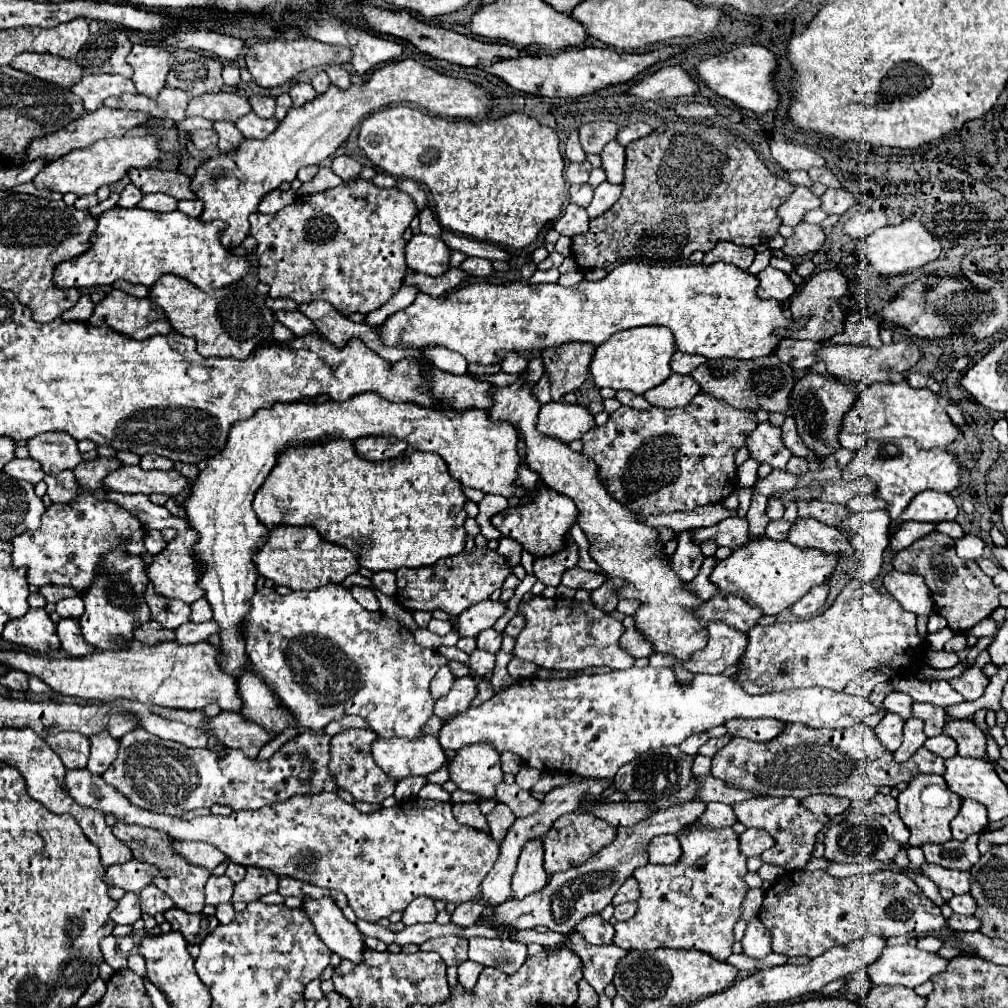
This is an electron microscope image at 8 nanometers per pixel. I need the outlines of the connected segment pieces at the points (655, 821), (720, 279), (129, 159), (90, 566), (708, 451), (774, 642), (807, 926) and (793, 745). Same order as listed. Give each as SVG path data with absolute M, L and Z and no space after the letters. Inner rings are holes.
M692 800L684 806L674 806L668 810L660 810L652 814L652 818L644 818L644 822L636 826L626 826L624 830L618 830L616 840L600 850L600 856L592 856L592 860L584 862L584 866L576 866L568 872L552 874L550 882L544 886L544 890L524 898L524 900L514 900L508 898L506 902L498 904L494 908L492 918L480 916L476 924L484 926L494 926L494 924L504 924L504 926L514 926L514 928L534 928L538 924L546 926L548 930L554 932L572 932L574 924L580 922L586 914L600 912L604 906L608 906L618 892L618 888L632 876L632 872L640 866L648 864L648 844L652 838L662 836L662 834L676 834L684 824L690 824L704 812L704 806L700 800Z
M622 262L606 278L598 282L582 280L574 286L560 284L488 284L476 282L442 294L438 298L428 296L424 292L416 294L416 300L404 310L394 312L386 318L386 322L378 328L378 336L384 346L400 346L400 348L418 348L424 350L428 346L444 346L448 350L460 352L468 362L476 364L498 364L500 358L496 352L542 352L546 348L560 348L568 342L584 342L592 346L604 344L612 334L622 332L626 328L658 324L672 330L676 338L676 348L688 354L702 354L706 358L760 358L774 352L780 338L774 336L774 330L784 326L804 326L804 318L800 322L792 322L782 314L782 308L776 300L762 300L756 294L758 280L748 272L740 272L740 268L732 264L690 265L648 265L642 262Z
M122 136L122 138L114 138L114 140L98 140L88 148L80 148L80 150L72 150L70 154L64 154L52 162L48 162L48 166L44 166L40 170L40 174L34 176L32 184L42 190L52 190L52 192L72 192L76 196L84 196L84 194L94 194L100 186L104 184L114 184L118 182L130 166L136 168L146 168L158 162L158 158L162 156L162 152L158 150L158 142L156 136L140 136L140 138L130 138L130 136Z
M84 494L68 504L52 504L42 518L42 526L38 530L28 530L12 540L12 566L26 568L26 580L32 586L70 586L78 592L84 592L94 578L96 564L102 554L106 554L112 546L122 538L130 538L126 550L130 554L144 556L146 564L152 562L152 554L146 552L142 524L130 516L124 508L114 502L98 500L92 494Z
M704 392L694 396L690 404L682 408L650 408L634 410L620 406L610 414L604 426L594 426L582 438L582 454L598 464L598 476L604 482L608 494L630 510L638 510L645 516L692 510L704 504L716 504L728 498L738 488L738 470L734 456L740 446L746 444L748 436L756 430L758 420L752 412L736 410L726 402L720 402Z
M854 578L844 586L840 596L826 612L810 620L784 622L784 624L776 622L772 626L754 626L748 632L748 648L732 678L752 696L780 692L788 688L810 688L810 686L844 690L858 674L866 672L868 668L892 664L896 672L906 672L904 668L908 664L920 662L916 648L920 648L922 644L924 642L916 634L916 614L902 610L902 606L890 594L882 596L874 586Z
M824 870L786 872L766 890L758 918L772 934L774 952L786 956L808 956L808 958L816 958L832 946L846 944L866 934L884 936L884 938L888 936L924 938L924 936L936 936L936 932L948 928L948 922L942 916L940 908L930 898L926 898L924 902L924 898L918 894L918 886L910 878L890 870L882 870L876 876L858 874L852 878L832 878Z
M864 722L852 726L852 728L842 728L842 730L832 730L832 728L810 728L804 724L784 724L784 730L768 740L768 742L752 742L746 738L732 738L722 750L716 752L712 758L712 776L720 778L722 782L728 782L728 786L740 788L754 792L758 796L794 796L794 798L804 798L812 794L834 794L834 796L844 796L848 800L864 800L868 802L880 786L896 786L900 782L910 782L916 774L944 774L944 760L926 748L916 750L916 754L904 762L898 764L892 758L892 752L884 750L880 746L876 734L872 728L868 728Z

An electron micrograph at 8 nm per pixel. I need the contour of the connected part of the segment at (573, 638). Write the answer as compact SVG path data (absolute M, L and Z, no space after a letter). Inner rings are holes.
M534 596L532 600L522 600L518 604L518 614L524 616L526 626L516 638L514 656L534 662L540 668L546 670L584 670L590 666L610 666L614 670L630 668L634 666L634 658L620 646L620 636L626 632L624 624L620 620L614 620L604 610L596 608L592 602L576 602L576 600L564 600L564 598L544 598Z

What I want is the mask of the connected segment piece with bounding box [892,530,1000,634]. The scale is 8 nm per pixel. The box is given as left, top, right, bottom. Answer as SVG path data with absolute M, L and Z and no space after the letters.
M930 532L928 536L916 540L904 550L898 550L892 564L900 572L920 574L932 592L934 610L948 620L948 628L954 634L966 634L974 624L988 618L998 606L998 594L990 576L986 576L976 560L964 560L956 554L956 542L940 532Z

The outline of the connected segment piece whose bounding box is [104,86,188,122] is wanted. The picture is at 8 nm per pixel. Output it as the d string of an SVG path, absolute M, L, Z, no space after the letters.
M162 88L158 98L152 100L144 94L120 94L112 96L104 102L108 108L128 108L128 110L140 110L150 114L152 118L168 118L174 122L184 120L184 110L188 104L188 94L178 88Z

